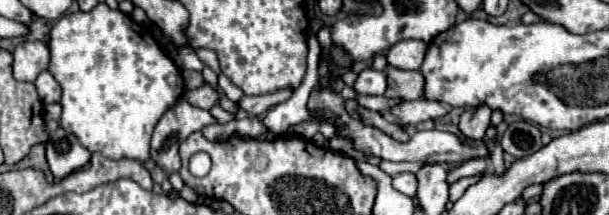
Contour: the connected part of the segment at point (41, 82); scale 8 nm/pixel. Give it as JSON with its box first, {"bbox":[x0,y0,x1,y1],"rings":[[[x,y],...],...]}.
{"bbox":[34,70,62,104],"rings":[[[44,70],[44,72],[36,78],[34,84],[36,84],[36,90],[38,90],[38,94],[40,94],[40,98],[42,98],[44,104],[60,102],[62,88],[60,88],[60,84],[54,80],[54,76],[52,76],[48,70]]]}

